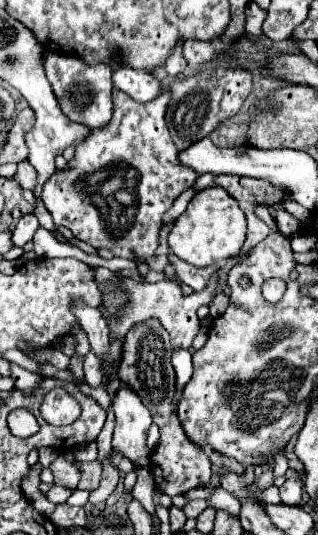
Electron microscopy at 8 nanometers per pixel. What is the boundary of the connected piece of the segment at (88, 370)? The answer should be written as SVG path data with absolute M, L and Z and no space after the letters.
M90 351L83 362L85 382L92 387L99 385L99 379L102 379L101 360Z

